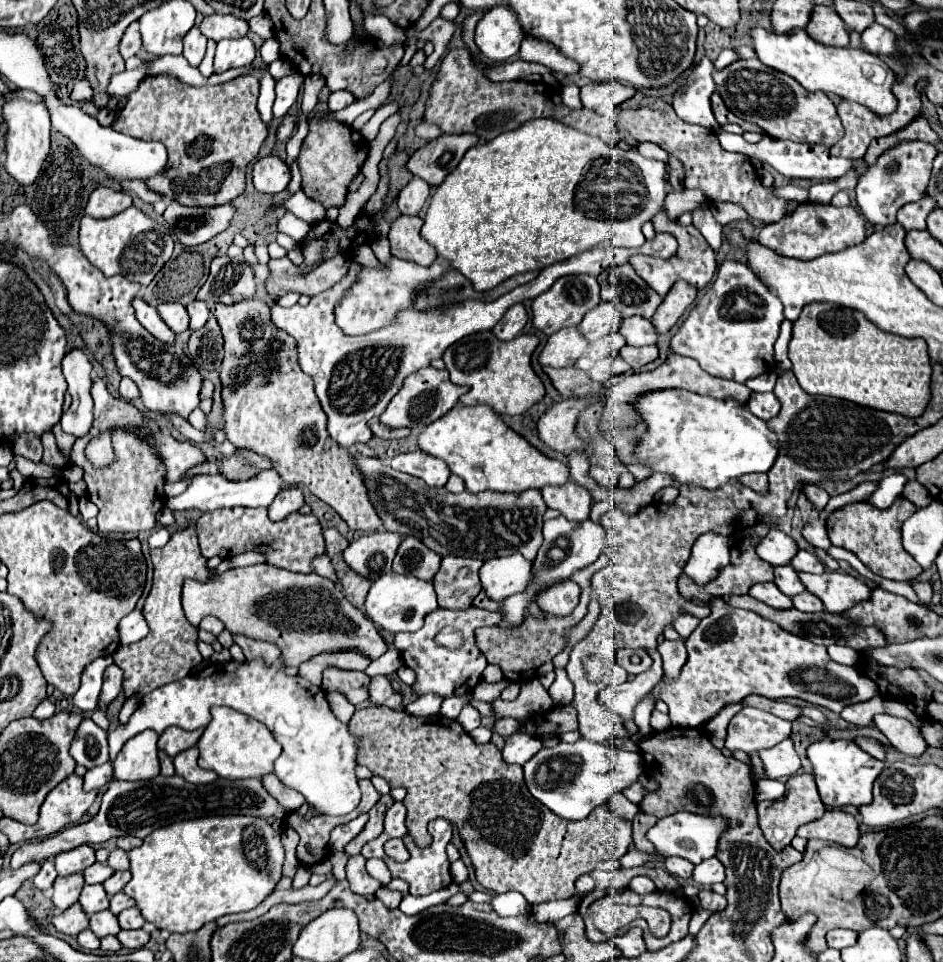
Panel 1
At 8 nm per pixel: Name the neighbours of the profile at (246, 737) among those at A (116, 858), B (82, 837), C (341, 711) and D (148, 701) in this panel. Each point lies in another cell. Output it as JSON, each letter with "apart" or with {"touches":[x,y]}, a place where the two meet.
{"A":"apart","B":{"touches":[239,779]},"C":"apart","D":{"touches":[253,719]}}

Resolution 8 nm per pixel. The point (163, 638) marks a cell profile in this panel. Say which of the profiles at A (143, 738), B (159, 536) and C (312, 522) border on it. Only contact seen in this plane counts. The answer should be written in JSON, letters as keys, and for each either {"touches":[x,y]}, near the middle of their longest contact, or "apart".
{"A":"apart","B":{"touches":[164,545]},"C":{"touches":[199,544]}}

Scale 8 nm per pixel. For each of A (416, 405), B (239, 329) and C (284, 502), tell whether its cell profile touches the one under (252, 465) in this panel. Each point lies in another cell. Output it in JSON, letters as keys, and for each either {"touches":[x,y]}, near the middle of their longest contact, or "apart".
{"A":"apart","B":{"touches":[259,453]},"C":"apart"}

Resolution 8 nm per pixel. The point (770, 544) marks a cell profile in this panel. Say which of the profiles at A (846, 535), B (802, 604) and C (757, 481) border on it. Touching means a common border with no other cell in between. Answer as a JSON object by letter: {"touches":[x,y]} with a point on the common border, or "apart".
{"A":"apart","B":"apart","C":"apart"}

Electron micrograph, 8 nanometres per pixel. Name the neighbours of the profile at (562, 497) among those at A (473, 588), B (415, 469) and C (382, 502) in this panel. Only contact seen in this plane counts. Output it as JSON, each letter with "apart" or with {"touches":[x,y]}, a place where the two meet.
{"A":"apart","B":"apart","C":{"touches":[543,498]}}

